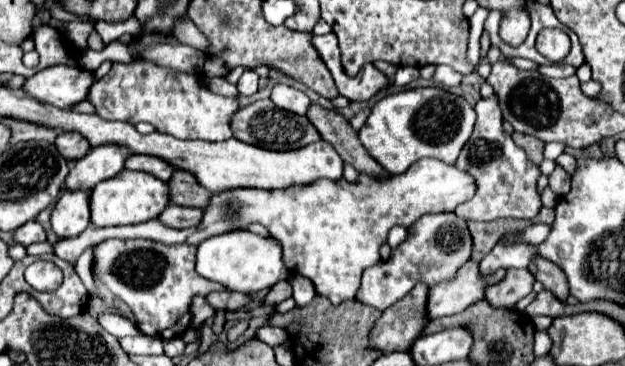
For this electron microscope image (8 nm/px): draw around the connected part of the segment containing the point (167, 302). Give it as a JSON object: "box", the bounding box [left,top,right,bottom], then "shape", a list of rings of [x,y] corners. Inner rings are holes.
{"box":[94,239,222,339],"shape":[[[108,239],[94,249],[96,273],[108,289],[122,299],[134,313],[136,325],[144,335],[158,339],[180,337],[190,327],[190,303],[194,295],[222,291],[220,283],[200,277],[194,269],[194,245],[164,245],[146,239]]]}

